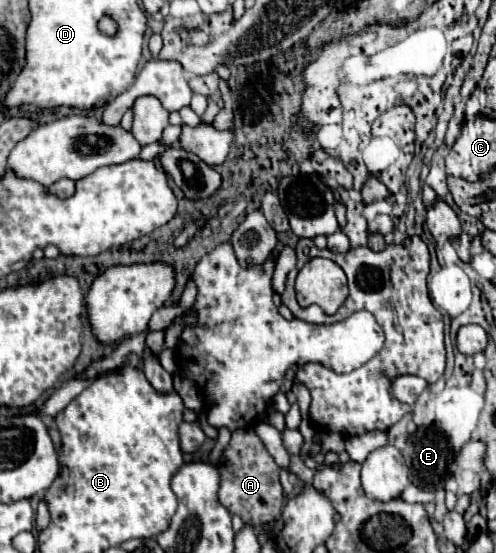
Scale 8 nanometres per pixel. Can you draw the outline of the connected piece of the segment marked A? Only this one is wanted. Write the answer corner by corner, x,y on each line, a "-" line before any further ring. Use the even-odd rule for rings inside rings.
252,428
232,432
232,438
218,460
218,468
220,468
218,498
228,508
230,514
238,514
244,520
244,524
254,528
260,528
278,518
284,506
284,494
278,478
280,468
276,466
274,458
268,454
262,440

